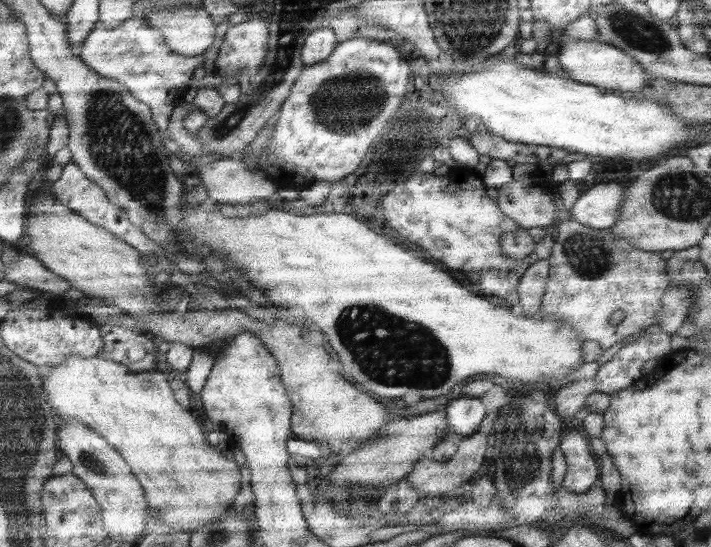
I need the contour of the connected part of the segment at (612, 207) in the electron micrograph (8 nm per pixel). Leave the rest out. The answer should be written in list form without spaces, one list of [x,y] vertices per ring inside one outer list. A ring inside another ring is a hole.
[[[615,182],[595,184],[591,186],[591,190],[579,192],[579,198],[565,214],[565,218],[587,226],[589,230],[611,230],[613,224],[619,220],[623,194],[625,188]]]

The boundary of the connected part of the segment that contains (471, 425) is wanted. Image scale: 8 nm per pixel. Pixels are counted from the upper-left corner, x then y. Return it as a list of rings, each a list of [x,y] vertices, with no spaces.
[[[459,396],[447,406],[445,412],[449,414],[449,432],[469,438],[477,434],[477,426],[485,416],[485,406],[481,404],[481,398]]]

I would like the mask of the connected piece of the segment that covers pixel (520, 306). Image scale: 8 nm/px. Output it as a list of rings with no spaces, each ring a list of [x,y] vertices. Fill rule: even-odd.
[[[549,260],[535,262],[533,266],[529,266],[525,270],[525,274],[521,276],[521,280],[517,284],[519,302],[515,304],[515,310],[521,316],[529,316],[529,318],[539,316],[547,278],[549,278]]]

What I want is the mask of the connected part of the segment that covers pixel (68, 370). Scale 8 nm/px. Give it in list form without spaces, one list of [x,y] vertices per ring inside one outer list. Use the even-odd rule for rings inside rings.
[[[73,356],[69,362],[41,370],[45,380],[45,392],[49,394],[49,402],[65,420],[77,418],[85,422],[89,428],[97,430],[103,438],[107,438],[121,456],[133,466],[137,478],[145,486],[145,498],[151,512],[159,512],[163,524],[175,530],[197,530],[199,526],[209,526],[211,522],[223,518],[235,502],[235,494],[241,490],[241,464],[237,460],[229,460],[219,454],[217,448],[209,446],[207,436],[203,438],[203,428],[199,420],[189,412],[189,408],[181,406],[173,384],[163,372],[135,372],[129,366],[121,366],[119,362],[109,362],[109,358],[79,358]]]

